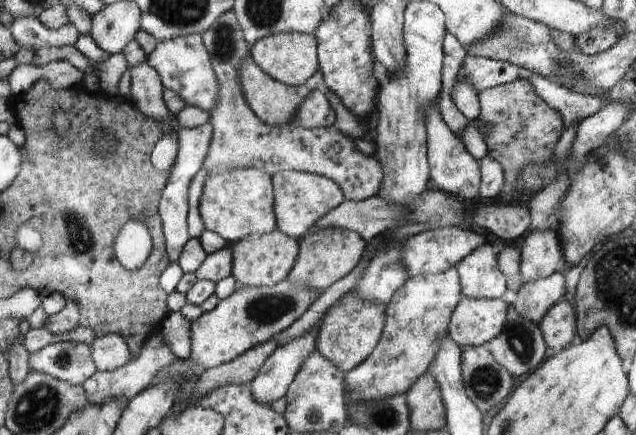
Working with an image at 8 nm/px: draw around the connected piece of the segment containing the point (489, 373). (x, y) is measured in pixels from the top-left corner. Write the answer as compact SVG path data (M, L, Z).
M463 345L460 350L464 388L472 404L484 414L507 398L512 378L484 345Z

